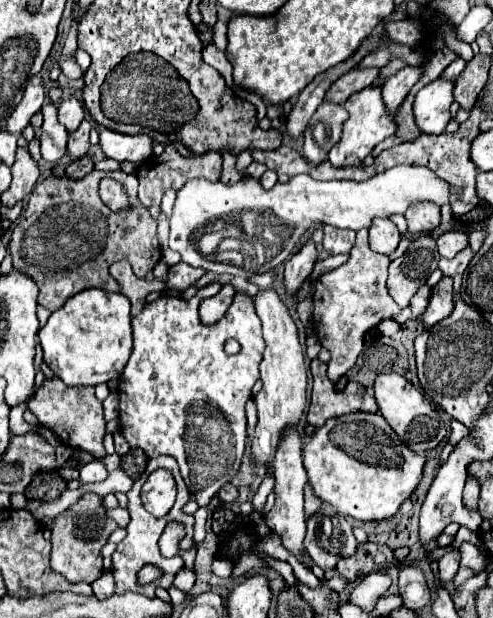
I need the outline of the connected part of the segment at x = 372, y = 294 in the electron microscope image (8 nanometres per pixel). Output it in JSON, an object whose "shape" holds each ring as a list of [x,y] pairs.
{"shape":[[[362,228],[356,236],[356,244],[350,250],[350,258],[346,264],[322,274],[314,284],[314,326],[320,344],[330,352],[328,378],[336,382],[342,378],[360,356],[364,348],[364,334],[376,328],[382,320],[396,318],[402,308],[388,294],[386,278],[388,278],[390,258],[386,254],[378,254],[368,244],[368,230]]]}

